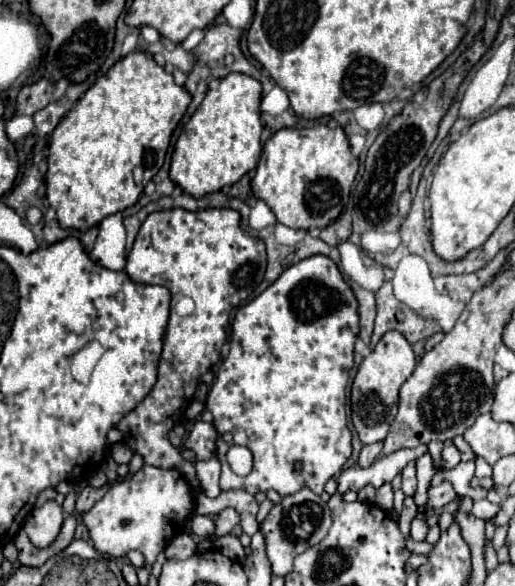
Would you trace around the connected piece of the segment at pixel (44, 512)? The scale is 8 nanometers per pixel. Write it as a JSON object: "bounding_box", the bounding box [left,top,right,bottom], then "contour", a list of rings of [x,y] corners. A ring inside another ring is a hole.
{"bounding_box":[23,500,63,548],"contour":[[[47,500],[41,508],[35,508],[25,524],[23,530],[27,532],[29,540],[37,546],[37,548],[47,548],[55,536],[59,534],[63,524],[63,510],[55,500]]]}

